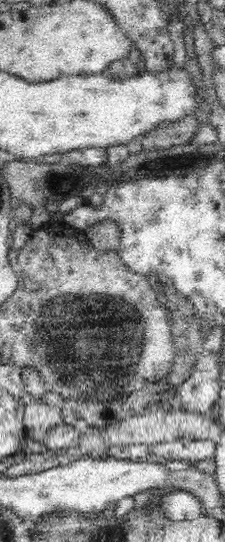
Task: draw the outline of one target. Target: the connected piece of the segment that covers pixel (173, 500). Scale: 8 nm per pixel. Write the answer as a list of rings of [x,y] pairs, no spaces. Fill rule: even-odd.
[[[185,490],[163,495],[158,506],[171,520],[193,520],[204,515],[201,501]]]

